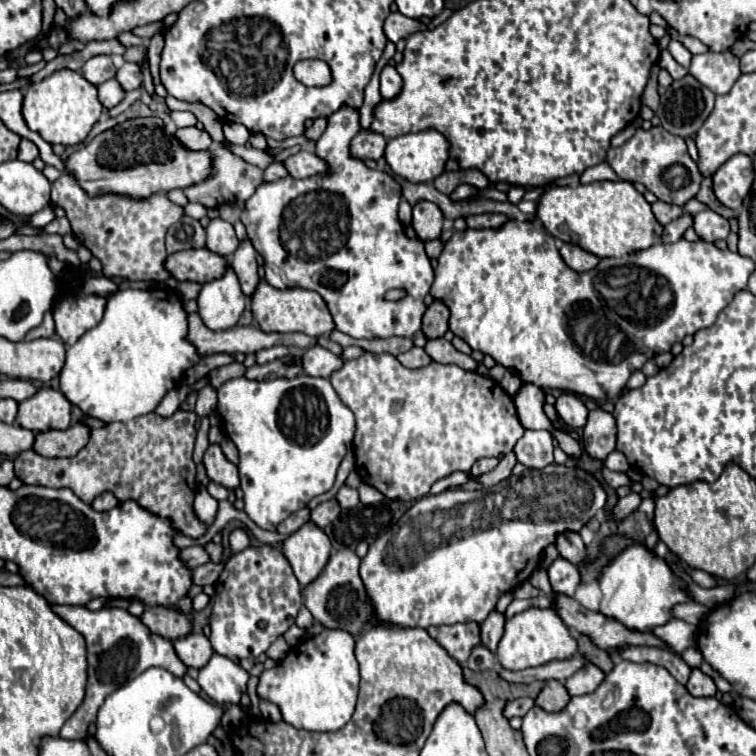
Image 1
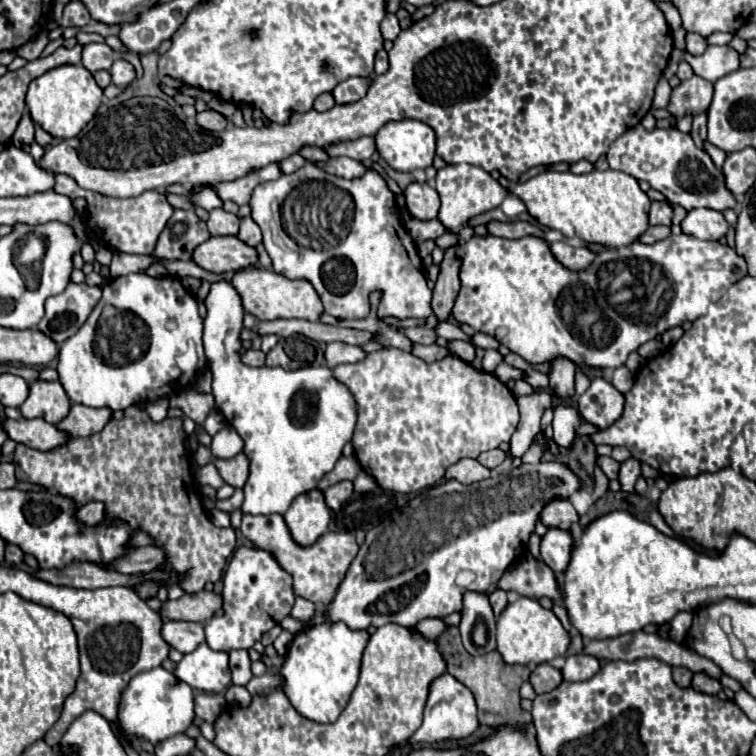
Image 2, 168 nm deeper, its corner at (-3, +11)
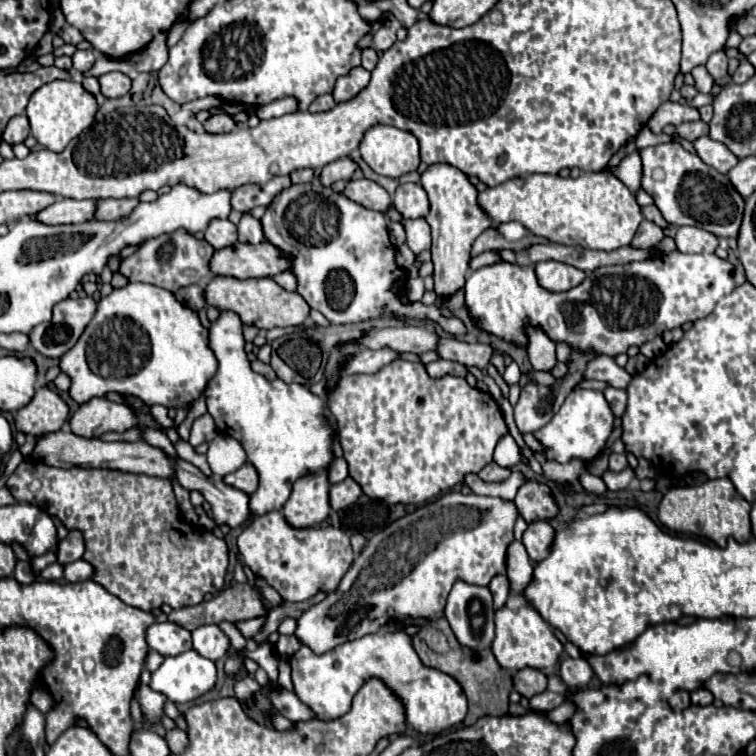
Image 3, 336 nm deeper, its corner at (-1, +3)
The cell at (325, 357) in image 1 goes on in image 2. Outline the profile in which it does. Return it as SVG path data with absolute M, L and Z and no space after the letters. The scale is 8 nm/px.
M332 342L326 346L326 366L328 368L336 368L338 364L344 362L358 362L362 360L366 354L360 346L350 346L350 344L340 344L340 342Z

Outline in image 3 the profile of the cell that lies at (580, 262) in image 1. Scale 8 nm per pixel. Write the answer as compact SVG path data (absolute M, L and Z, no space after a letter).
M538 262L536 268L536 278L538 278L538 284L542 288L546 288L548 292L566 292L574 286L578 286L586 274L574 266L568 266L568 264L562 264L562 262Z

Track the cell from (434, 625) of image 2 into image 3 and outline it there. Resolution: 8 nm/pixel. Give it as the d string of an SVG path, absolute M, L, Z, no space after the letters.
M376 632L326 652L314 654L310 648L300 648L292 658L292 684L296 696L310 706L320 720L336 720L350 710L354 694L366 680L382 680L398 700L402 700L406 722L420 734L438 734L446 728L462 724L466 716L466 696L462 686L448 674L424 666L412 648L410 636L404 632Z

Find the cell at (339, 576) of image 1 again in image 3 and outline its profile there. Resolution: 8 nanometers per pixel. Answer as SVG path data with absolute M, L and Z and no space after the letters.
M280 510L254 518L238 536L238 550L254 576L264 578L286 602L302 602L316 592L336 590L354 562L350 536L344 530L334 526L292 528Z

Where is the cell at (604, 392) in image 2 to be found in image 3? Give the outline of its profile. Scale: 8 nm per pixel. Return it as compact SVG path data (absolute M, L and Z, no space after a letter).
M608 386L604 390L604 396L606 396L606 400L608 400L608 404L610 404L612 412L614 412L614 416L620 418L624 414L624 410L626 410L626 392L620 390L620 388Z

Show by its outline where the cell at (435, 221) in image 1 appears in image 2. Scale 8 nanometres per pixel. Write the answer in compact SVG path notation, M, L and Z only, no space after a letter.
M412 182L406 190L406 206L410 210L410 214L418 220L432 220L438 218L438 210L440 210L440 198L434 186L430 186L428 182Z

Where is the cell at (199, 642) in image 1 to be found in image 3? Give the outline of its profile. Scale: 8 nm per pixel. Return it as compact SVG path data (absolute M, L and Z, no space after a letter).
M154 622L146 630L146 642L162 656L178 656L192 648L190 632L174 622Z

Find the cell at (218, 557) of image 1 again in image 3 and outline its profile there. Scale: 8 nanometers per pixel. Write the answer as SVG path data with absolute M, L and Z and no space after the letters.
M26 460L8 478L6 488L12 492L16 502L28 502L44 508L48 516L56 516L68 530L78 530L84 538L82 560L94 566L92 580L130 606L146 612L164 604L170 604L172 608L194 606L200 604L206 594L216 594L224 586L224 576L228 570L226 542L216 538L212 532L192 530L180 520L180 510L170 480L102 468L64 470L38 460Z

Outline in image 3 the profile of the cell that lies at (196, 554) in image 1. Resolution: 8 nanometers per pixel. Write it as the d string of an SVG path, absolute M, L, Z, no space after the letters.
M76 560L76 562L64 566L64 578L68 582L82 582L82 580L86 580L90 576L92 576L92 566L88 562L84 562L84 560Z

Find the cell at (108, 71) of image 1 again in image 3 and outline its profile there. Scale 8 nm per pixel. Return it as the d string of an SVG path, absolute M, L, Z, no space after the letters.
M76 50L76 54L72 56L72 62L74 62L74 68L78 72L86 72L94 66L96 58L94 58L94 52L92 50Z

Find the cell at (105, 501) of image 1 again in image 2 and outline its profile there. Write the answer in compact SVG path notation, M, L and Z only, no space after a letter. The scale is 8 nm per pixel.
M92 500L92 502L84 504L84 506L76 512L76 516L78 516L78 520L82 520L84 524L94 526L94 524L98 524L98 522L104 520L104 502Z

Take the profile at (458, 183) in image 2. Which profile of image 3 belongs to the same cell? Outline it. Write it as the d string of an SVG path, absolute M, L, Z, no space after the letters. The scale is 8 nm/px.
M432 164L426 172L420 174L420 184L428 194L430 212L426 222L432 228L432 264L434 264L434 292L438 294L438 302L446 296L454 294L464 286L466 272L470 270L470 248L472 242L490 228L492 220L484 214L484 210L476 202L476 188L468 182L466 174L450 164Z

